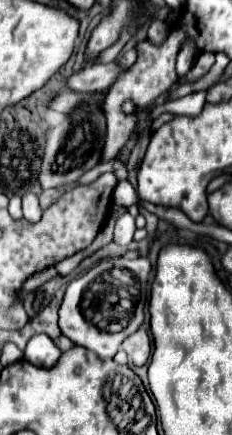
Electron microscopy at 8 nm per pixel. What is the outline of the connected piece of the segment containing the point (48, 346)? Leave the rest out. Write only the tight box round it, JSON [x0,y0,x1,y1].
[25,335,59,367]

